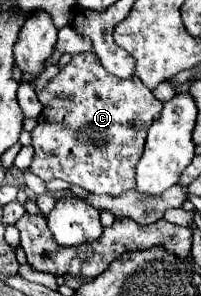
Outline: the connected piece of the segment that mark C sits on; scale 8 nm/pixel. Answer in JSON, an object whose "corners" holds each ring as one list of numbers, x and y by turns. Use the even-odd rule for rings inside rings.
{"corners":[[87,51,73,55,59,75,53,77,41,93,37,93,37,97,43,103,43,111,39,115,39,125,31,131,35,157,29,171,33,175,41,177,43,181,63,179,97,195,121,195,129,189,135,189,135,165,143,155,147,129,163,109,163,103,153,97,139,77,115,77,103,69,95,53]]}

